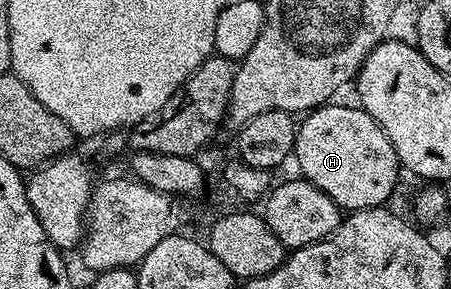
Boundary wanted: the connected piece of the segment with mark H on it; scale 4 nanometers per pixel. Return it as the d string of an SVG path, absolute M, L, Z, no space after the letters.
M332 101L327 105L309 111L299 120L296 129L294 163L300 166L299 174L313 183L326 197L330 197L345 212L361 211L371 207L385 206L396 187L396 178L402 175L400 159L396 156L390 137L359 106L339 107L339 102Z

